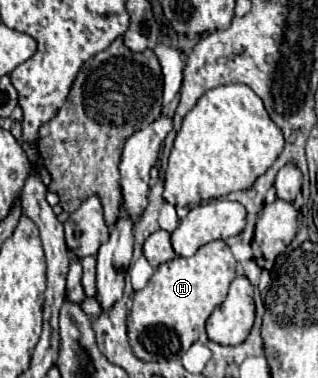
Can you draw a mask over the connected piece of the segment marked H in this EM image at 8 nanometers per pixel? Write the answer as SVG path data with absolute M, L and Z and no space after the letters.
M210 241L204 247L200 247L192 257L174 257L168 263L162 263L148 285L132 295L132 309L128 313L128 339L130 345L142 361L164 361L164 359L180 359L186 349L200 337L204 331L206 319L210 313L226 299L228 287L236 277L236 259L230 251L230 247L220 241Z

